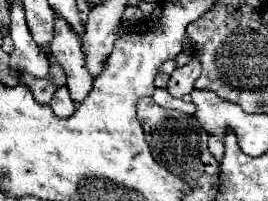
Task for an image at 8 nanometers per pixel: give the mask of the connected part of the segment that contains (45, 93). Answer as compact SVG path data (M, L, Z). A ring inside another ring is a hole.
M56 62L52 66L52 74L48 74L48 78L32 78L32 74L18 74L18 78L20 78L20 84L24 84L32 90L32 96L40 104L48 104L52 100L54 92L60 86L66 86L66 74L64 74L62 66Z

